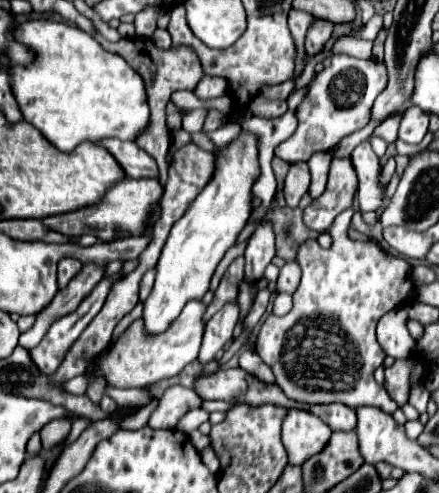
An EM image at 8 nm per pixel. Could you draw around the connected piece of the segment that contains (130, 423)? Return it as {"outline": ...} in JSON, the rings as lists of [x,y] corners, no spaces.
{"outline":[[[154,398],[147,406],[140,409],[134,416],[126,418],[126,420],[121,423],[120,428],[127,430],[137,430],[146,426],[151,413],[156,408],[158,403],[159,399]]]}

